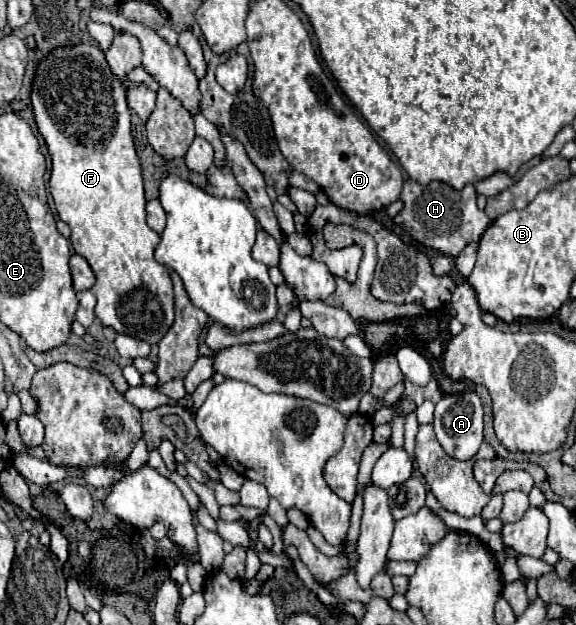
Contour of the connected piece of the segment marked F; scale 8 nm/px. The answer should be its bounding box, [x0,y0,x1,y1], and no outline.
[32,43,174,345]

